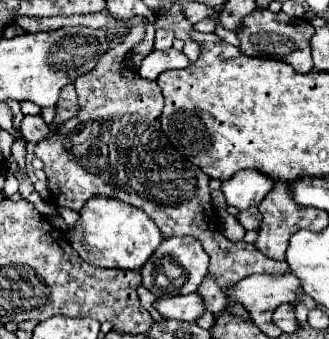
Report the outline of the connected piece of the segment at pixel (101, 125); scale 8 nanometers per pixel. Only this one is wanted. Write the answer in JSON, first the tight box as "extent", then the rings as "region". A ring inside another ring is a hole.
{"extent":[34,25,290,289],"region":[[[140,25],[132,27],[124,41],[104,53],[90,73],[74,81],[80,113],[34,147],[34,155],[44,163],[52,205],[80,211],[94,195],[130,203],[142,209],[160,227],[164,237],[196,237],[210,255],[210,275],[222,289],[254,273],[290,273],[288,263],[268,259],[250,243],[232,243],[218,229],[218,213],[208,187],[210,177],[194,163],[178,163],[182,161],[180,153],[170,147],[170,141],[160,129],[160,113],[164,107],[160,87],[156,81],[140,79],[134,69],[122,63],[142,37],[144,29]],[[148,187],[156,187],[154,195]]]}

